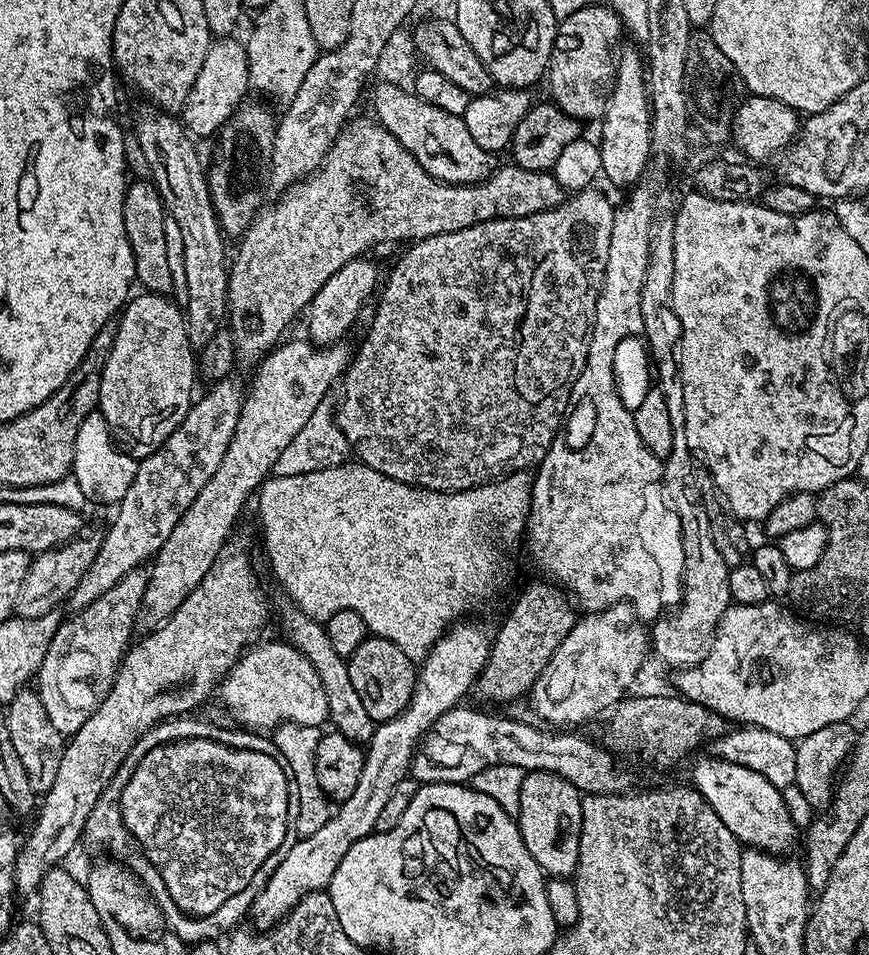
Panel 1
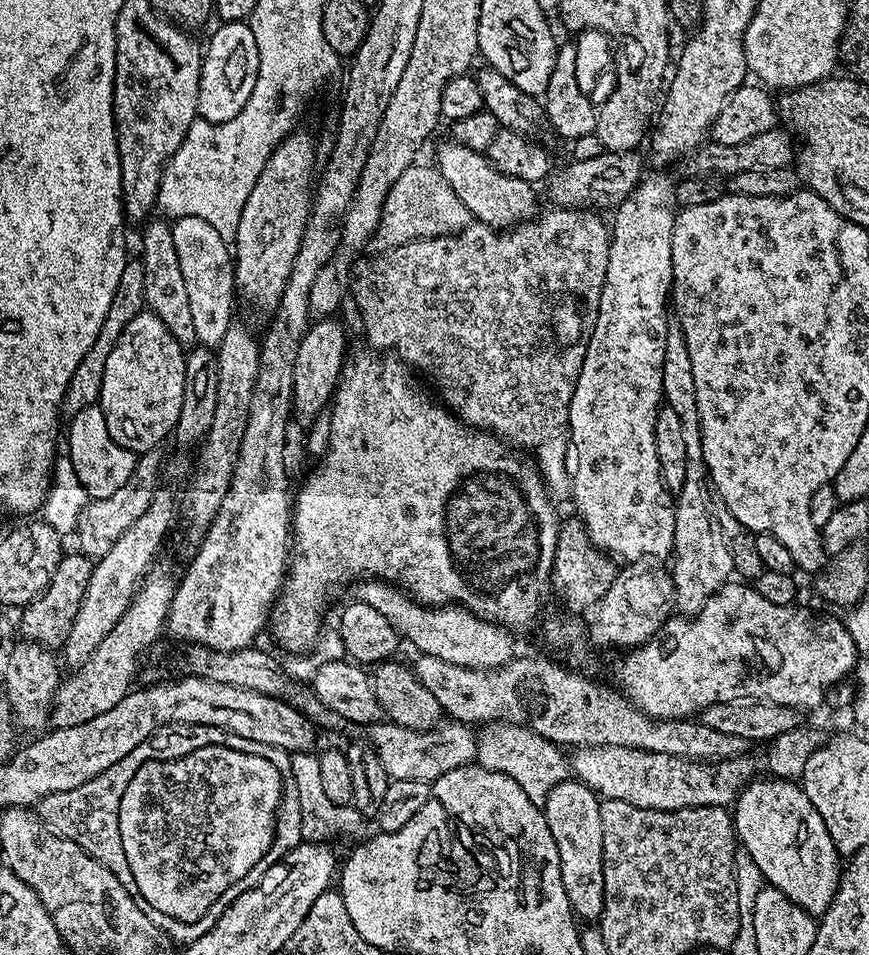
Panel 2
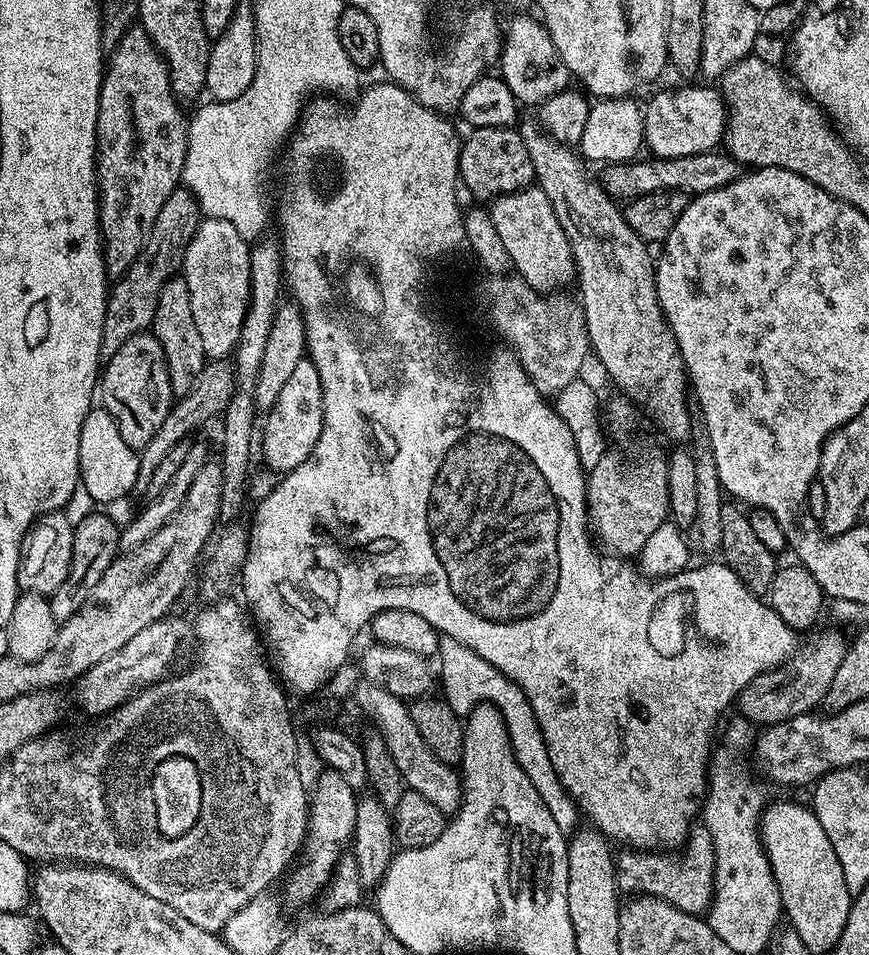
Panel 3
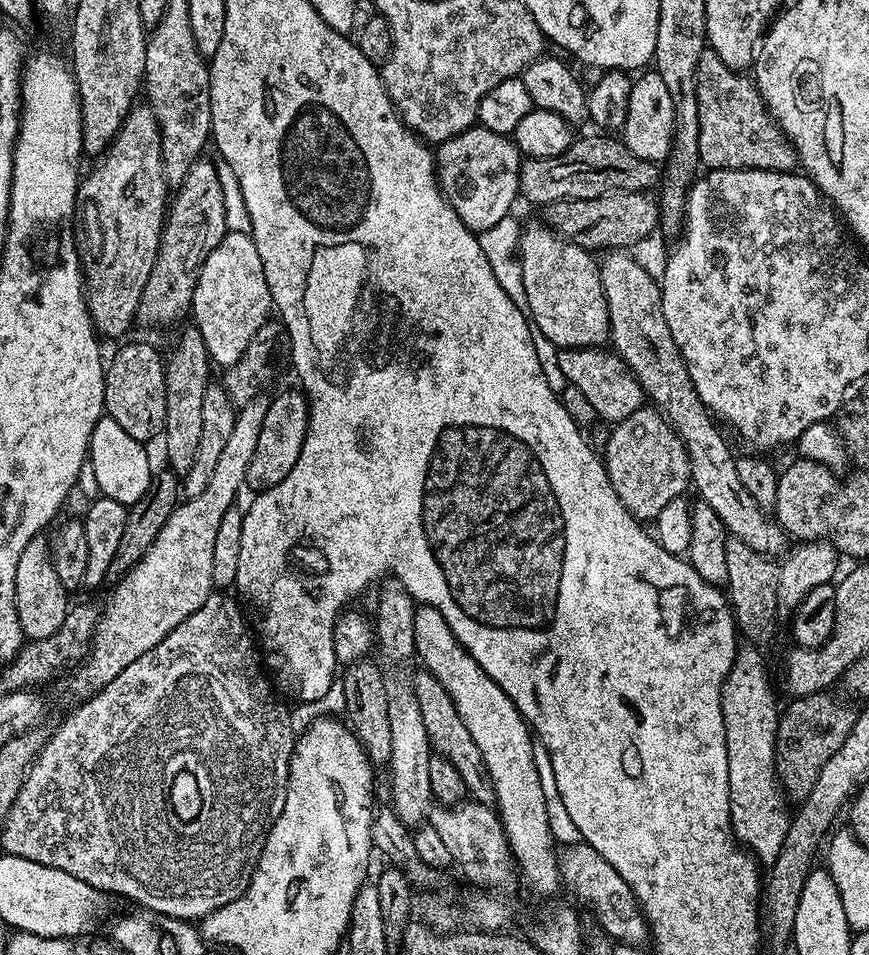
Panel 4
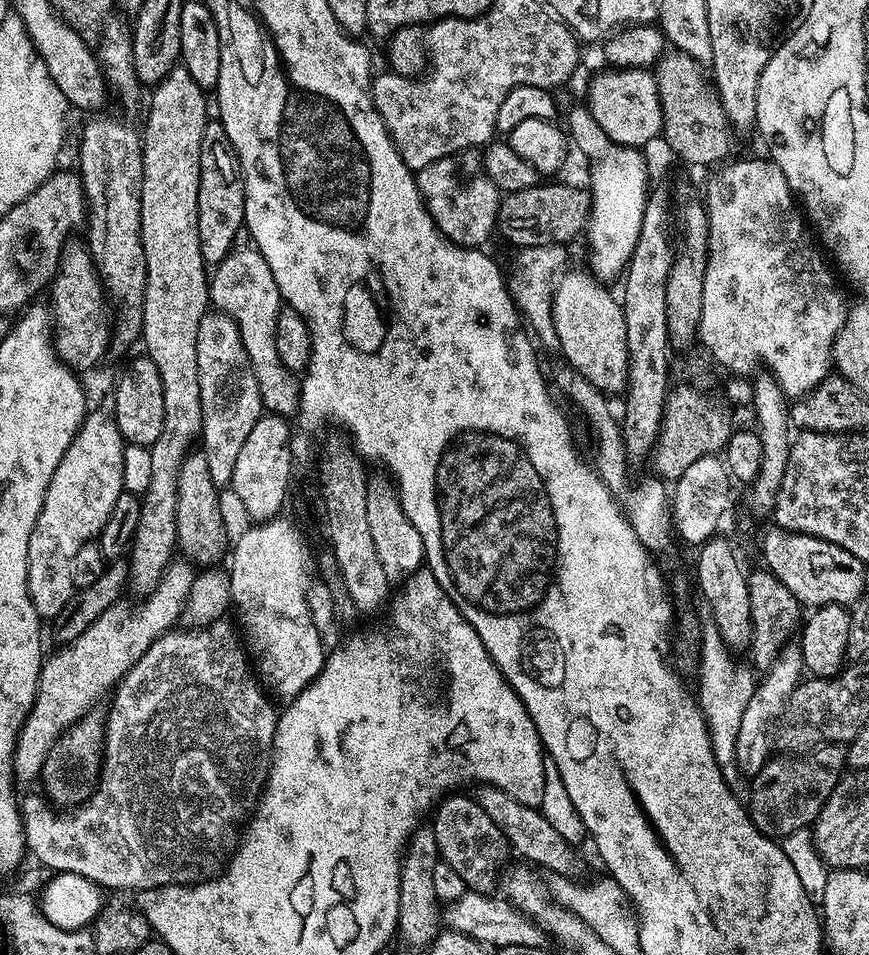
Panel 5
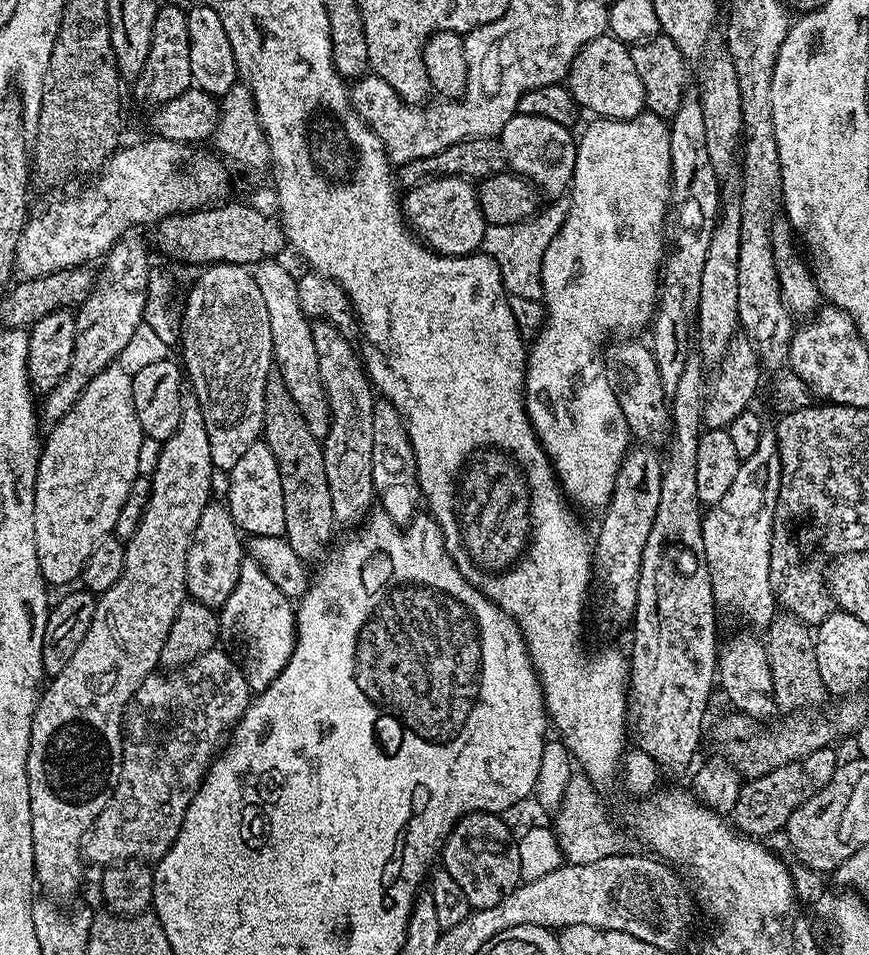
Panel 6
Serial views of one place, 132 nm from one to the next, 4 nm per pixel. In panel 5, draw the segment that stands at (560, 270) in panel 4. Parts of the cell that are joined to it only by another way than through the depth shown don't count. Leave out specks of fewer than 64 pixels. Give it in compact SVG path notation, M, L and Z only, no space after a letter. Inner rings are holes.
M565 271L552 289L554 331L560 343L558 352L565 356L563 359L568 366L588 379L600 392L623 393L628 386L624 305L604 289L607 287L591 271L583 271Z

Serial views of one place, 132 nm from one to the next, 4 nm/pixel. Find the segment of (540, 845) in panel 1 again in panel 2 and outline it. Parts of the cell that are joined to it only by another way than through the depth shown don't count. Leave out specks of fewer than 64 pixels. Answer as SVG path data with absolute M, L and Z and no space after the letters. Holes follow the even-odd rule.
M575 778L562 781L543 804L546 826L554 834L562 870L562 890L581 921L596 922L603 914L603 834L601 797Z

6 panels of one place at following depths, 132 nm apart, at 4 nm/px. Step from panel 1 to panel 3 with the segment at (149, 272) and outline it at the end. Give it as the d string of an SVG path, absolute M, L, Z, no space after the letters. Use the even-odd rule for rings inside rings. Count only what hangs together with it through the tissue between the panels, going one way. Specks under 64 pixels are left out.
M183 275L173 276L162 286L150 331L158 338L162 354L166 354L166 370L170 374L173 397L190 394L202 378L202 370L209 359L202 350L202 338L198 334L198 325L194 323L194 309L190 307L190 286L186 286Z

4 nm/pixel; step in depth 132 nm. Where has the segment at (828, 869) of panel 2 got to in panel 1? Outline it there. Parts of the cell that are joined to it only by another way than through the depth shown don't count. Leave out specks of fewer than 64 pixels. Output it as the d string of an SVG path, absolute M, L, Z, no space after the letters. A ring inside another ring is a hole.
M705 755L705 760L700 760L692 768L691 787L702 794L702 798L722 818L726 830L734 834L734 838L740 841L741 845L751 846L760 849L761 852L770 852L773 854L788 854L792 847L797 847L798 836L796 840L796 820L792 817L792 812L788 809L788 804L784 801L785 793L781 789L775 788L762 774L754 774L754 770L746 770L746 766L738 766L734 762L718 760L715 756Z

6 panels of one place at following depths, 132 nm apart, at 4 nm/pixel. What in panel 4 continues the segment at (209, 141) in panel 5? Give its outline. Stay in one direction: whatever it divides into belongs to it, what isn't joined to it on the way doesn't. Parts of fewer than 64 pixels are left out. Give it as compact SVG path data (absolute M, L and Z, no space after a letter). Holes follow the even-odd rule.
M201 158L194 162L194 166L190 166L186 178L175 189L167 205L154 270L150 270L150 278L146 278L146 290L142 290L142 298L138 302L136 324L139 327L164 328L191 309L194 286L204 260L228 233L220 169L207 158Z

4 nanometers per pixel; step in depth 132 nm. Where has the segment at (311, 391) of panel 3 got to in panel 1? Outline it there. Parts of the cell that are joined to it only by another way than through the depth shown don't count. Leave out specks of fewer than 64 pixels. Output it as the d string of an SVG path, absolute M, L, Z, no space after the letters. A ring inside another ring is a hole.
M357 258L346 262L342 270L330 274L326 282L322 282L322 290L314 294L314 298L308 304L306 317L308 316L307 339L316 346L327 346L341 341L350 328L357 323L359 312L365 304L369 303L372 291L377 291L382 280L382 272L376 269L372 258Z

